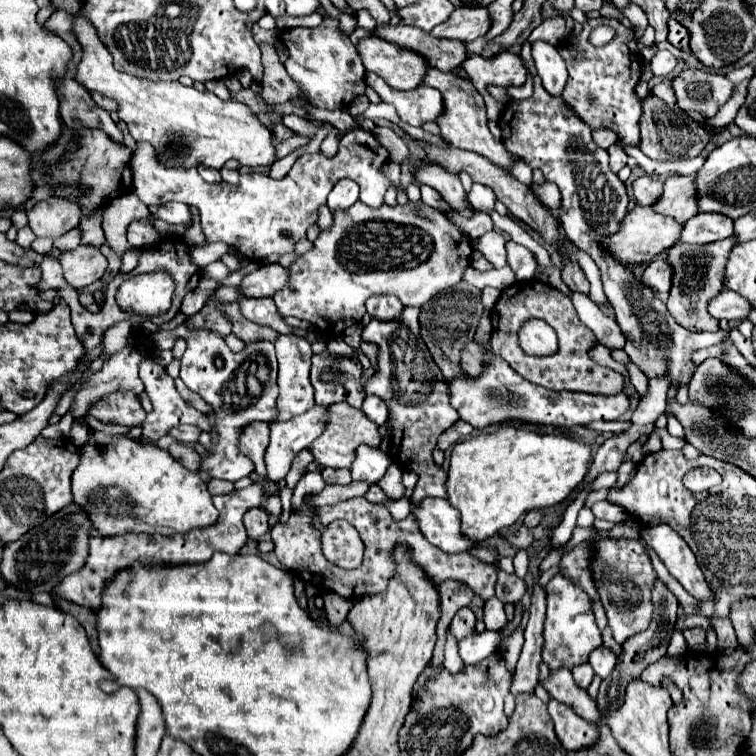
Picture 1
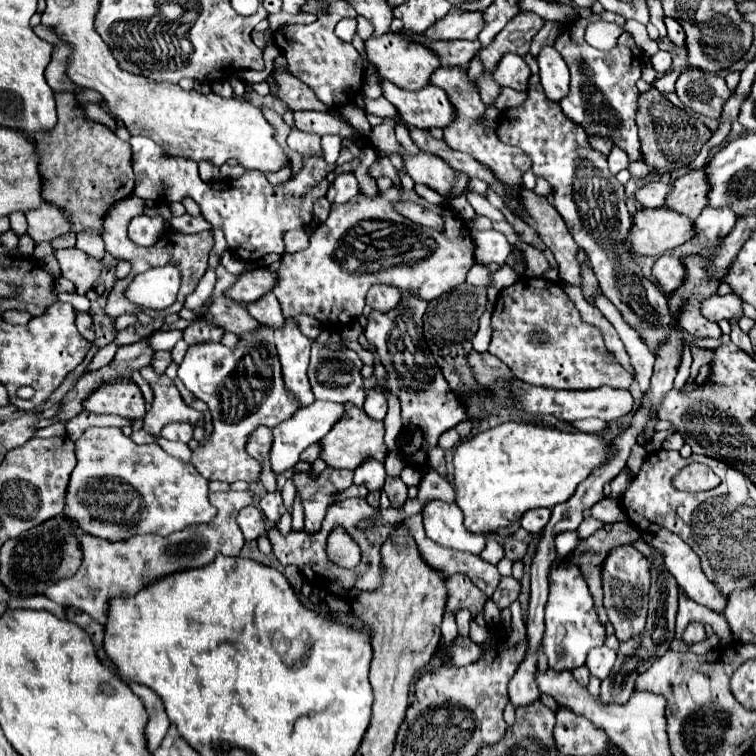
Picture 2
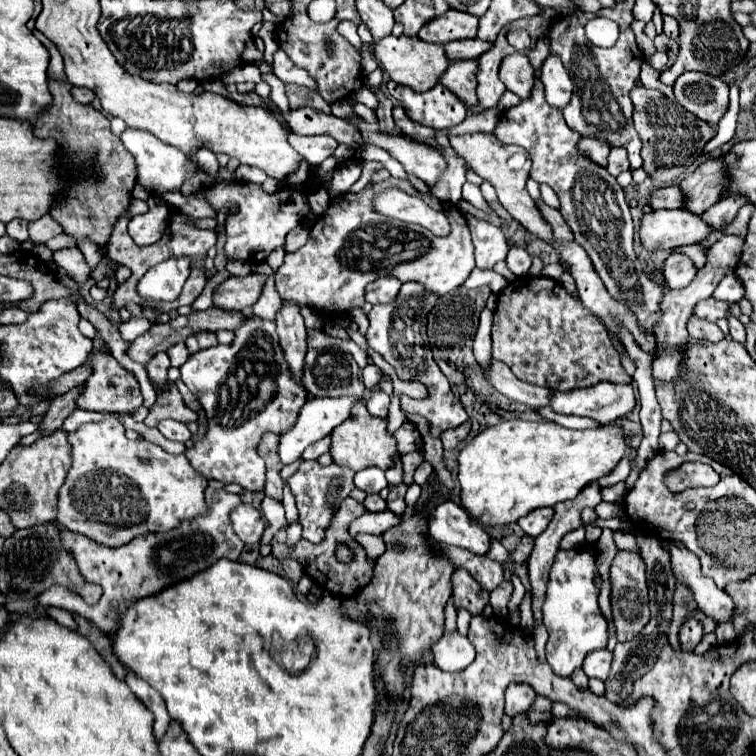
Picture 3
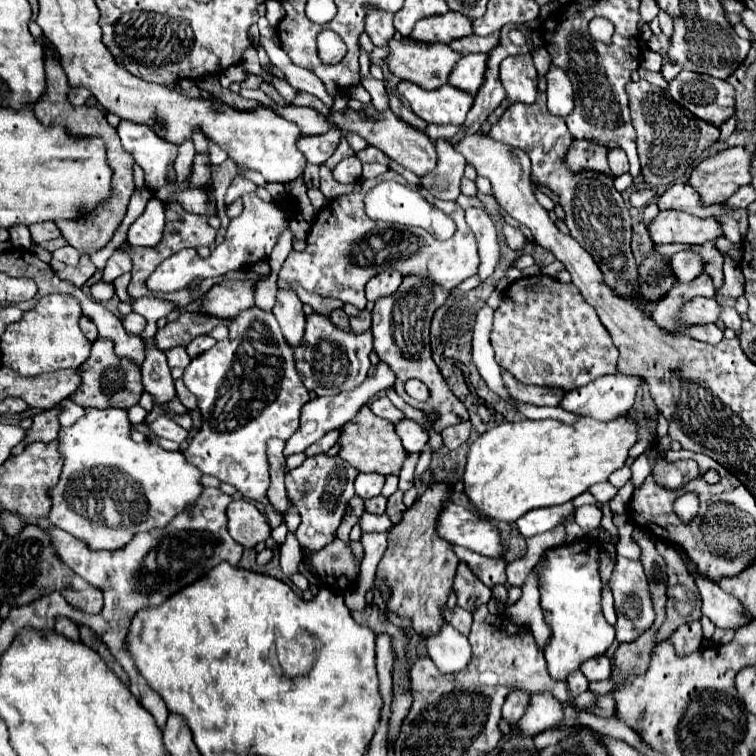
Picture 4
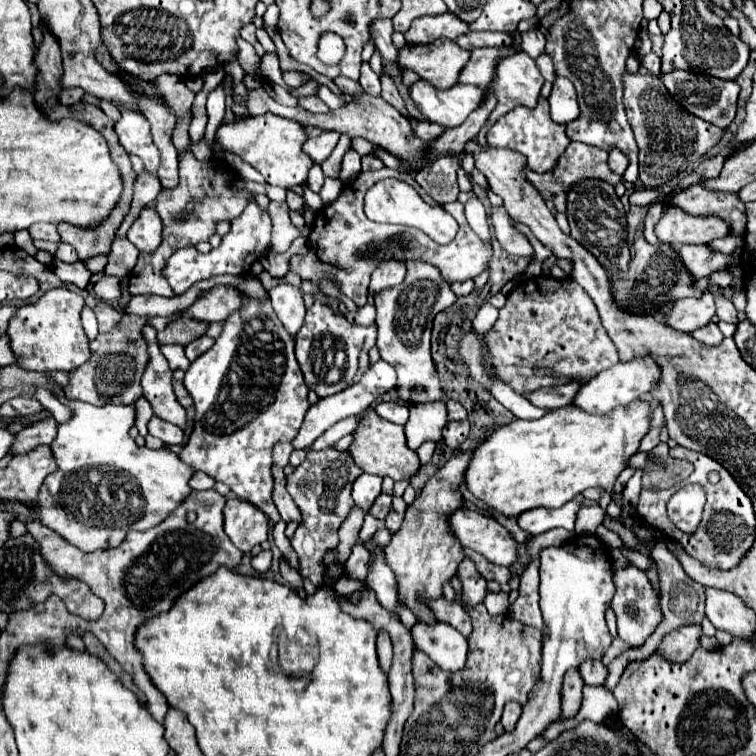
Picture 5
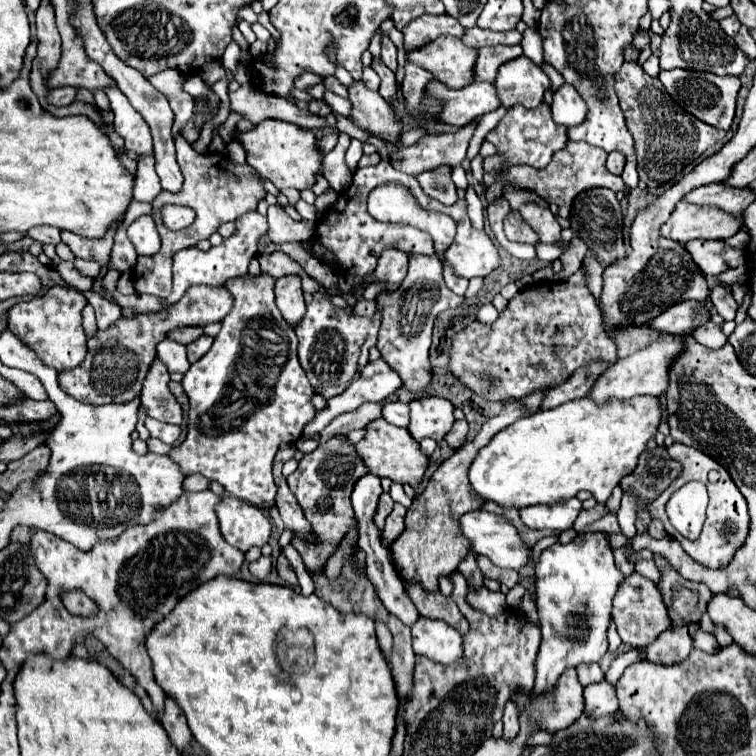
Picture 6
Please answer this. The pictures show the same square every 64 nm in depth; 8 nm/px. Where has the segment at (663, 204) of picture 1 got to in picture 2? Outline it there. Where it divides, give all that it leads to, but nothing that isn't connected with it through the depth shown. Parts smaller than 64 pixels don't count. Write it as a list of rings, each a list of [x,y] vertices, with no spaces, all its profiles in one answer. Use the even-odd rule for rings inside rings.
[[[690,170],[686,176],[674,180],[672,192],[666,200],[666,208],[672,208],[688,218],[698,218],[698,214],[708,206],[708,178],[706,170]]]

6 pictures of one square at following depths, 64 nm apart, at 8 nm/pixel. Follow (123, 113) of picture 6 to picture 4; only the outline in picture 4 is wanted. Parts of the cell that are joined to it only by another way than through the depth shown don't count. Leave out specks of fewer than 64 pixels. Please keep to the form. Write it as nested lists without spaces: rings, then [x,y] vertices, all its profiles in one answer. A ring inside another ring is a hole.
[[[122,120],[116,130],[124,150],[130,152],[146,172],[146,182],[152,188],[166,186],[166,172],[168,164],[176,158],[176,146],[162,142],[150,126],[142,126],[138,122]]]

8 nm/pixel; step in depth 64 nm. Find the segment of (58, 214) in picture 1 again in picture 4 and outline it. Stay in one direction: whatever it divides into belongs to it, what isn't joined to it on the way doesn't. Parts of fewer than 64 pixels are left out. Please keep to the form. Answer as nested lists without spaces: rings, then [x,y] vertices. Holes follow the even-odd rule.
[[[40,222],[40,224],[34,224],[30,226],[30,234],[32,234],[32,240],[36,244],[44,242],[44,240],[54,240],[60,236],[60,230],[56,228],[54,222]]]

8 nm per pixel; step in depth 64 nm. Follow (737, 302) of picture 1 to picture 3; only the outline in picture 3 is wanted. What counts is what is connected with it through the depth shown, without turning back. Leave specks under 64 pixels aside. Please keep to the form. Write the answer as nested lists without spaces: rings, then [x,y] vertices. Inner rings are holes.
[[[716,298],[700,300],[700,302],[696,302],[696,306],[692,310],[692,316],[704,318],[708,322],[716,322],[716,320],[728,316],[728,306],[730,306],[728,302],[722,302],[722,300],[716,300]]]

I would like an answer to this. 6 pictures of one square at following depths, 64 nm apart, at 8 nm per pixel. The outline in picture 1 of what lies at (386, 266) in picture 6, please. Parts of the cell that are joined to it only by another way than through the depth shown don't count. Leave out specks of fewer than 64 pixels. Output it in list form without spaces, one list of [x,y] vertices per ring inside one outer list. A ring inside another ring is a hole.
[[[376,294],[374,298],[366,300],[366,310],[370,312],[370,316],[376,316],[380,320],[392,320],[400,316],[402,308],[402,302],[398,302],[398,298],[394,298],[392,294]]]

